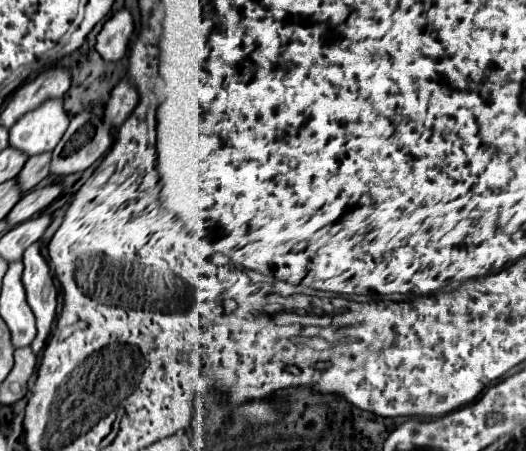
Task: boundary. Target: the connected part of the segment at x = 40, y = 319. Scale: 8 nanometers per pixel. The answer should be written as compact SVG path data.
M33 243L25 253L23 253L23 275L21 283L25 287L27 303L35 315L35 325L37 325L37 337L31 343L33 353L37 355L45 339L51 331L55 313L57 313L57 297L59 297L59 287L55 285L55 279L51 275L49 263L41 257L39 253L39 243Z

